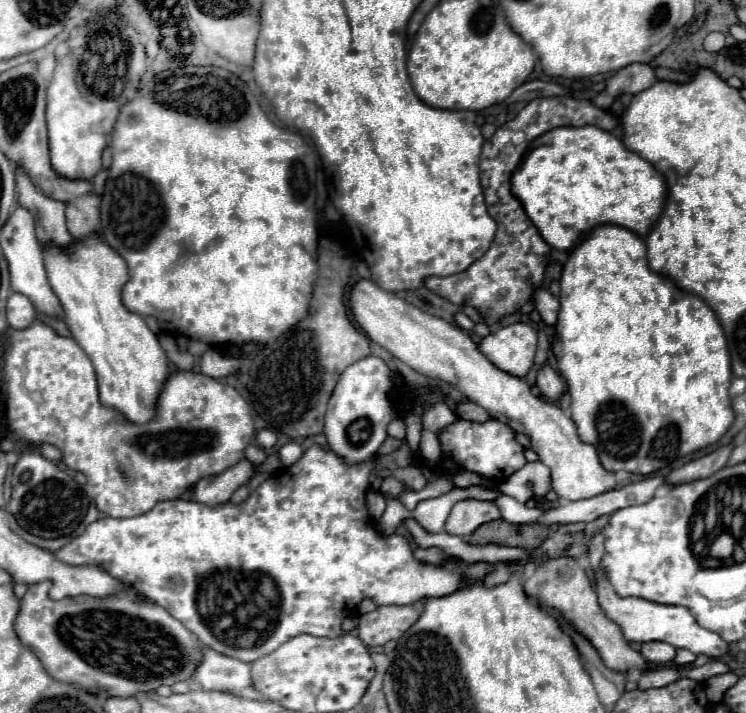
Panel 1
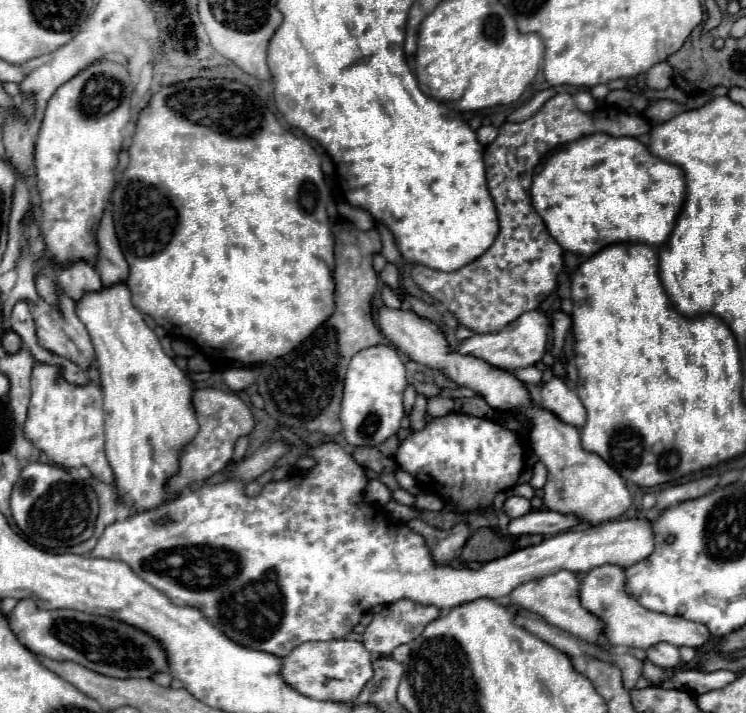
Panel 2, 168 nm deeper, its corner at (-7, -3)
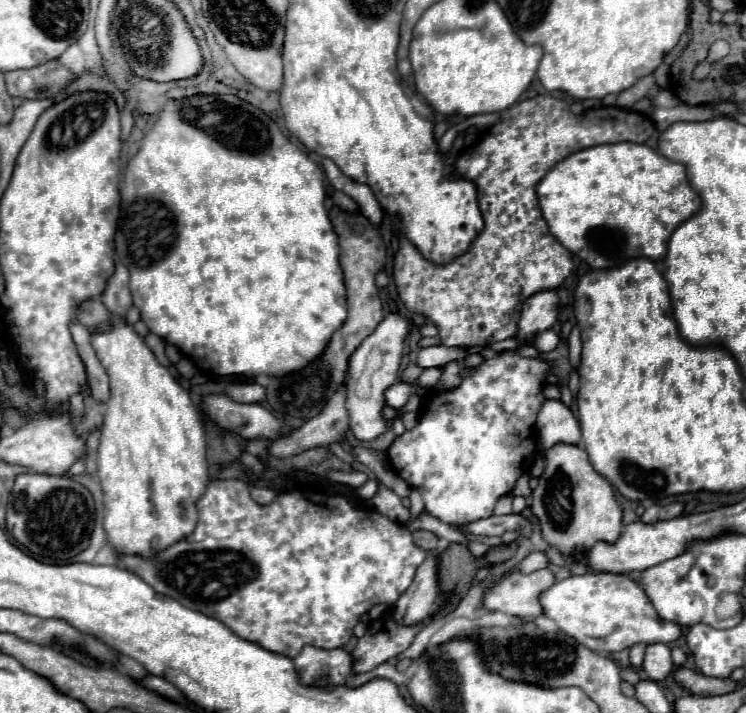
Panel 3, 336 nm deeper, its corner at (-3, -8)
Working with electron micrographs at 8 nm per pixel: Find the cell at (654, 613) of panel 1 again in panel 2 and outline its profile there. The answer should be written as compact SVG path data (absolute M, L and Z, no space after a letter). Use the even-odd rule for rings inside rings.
M602 564L588 572L588 576L582 580L580 586L580 600L586 610L590 610L596 616L602 616L606 622L606 638L610 644L618 646L632 646L632 648L650 648L658 642L668 642L678 648L688 646L698 650L700 646L710 642L710 632L704 624L686 620L682 616L668 616L662 612L652 612L640 606L632 596L628 596L622 588L622 576L624 570L616 564Z

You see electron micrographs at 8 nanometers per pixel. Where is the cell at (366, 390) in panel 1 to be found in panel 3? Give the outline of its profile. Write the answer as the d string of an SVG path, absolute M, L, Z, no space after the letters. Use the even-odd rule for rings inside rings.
M388 313L378 323L374 333L370 333L370 337L366 337L350 357L348 381L346 381L348 385L346 407L350 413L350 431L360 441L372 441L386 431L386 423L380 415L384 407L384 391L398 379L398 367L406 335L408 335L408 323L398 313Z

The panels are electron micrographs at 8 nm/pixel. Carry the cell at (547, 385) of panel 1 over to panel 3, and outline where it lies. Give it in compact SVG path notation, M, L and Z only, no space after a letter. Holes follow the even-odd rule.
M548 399L538 413L536 437L538 437L538 447L546 451L558 443L578 445L582 435L580 435L580 425L572 415L572 411L562 401Z

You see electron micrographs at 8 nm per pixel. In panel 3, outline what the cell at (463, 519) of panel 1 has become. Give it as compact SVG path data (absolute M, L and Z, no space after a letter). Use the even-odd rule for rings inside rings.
M432 551L428 559L418 567L410 589L406 589L406 593L402 593L402 597L392 605L392 617L398 625L418 625L434 615L438 599L436 565L438 553Z

